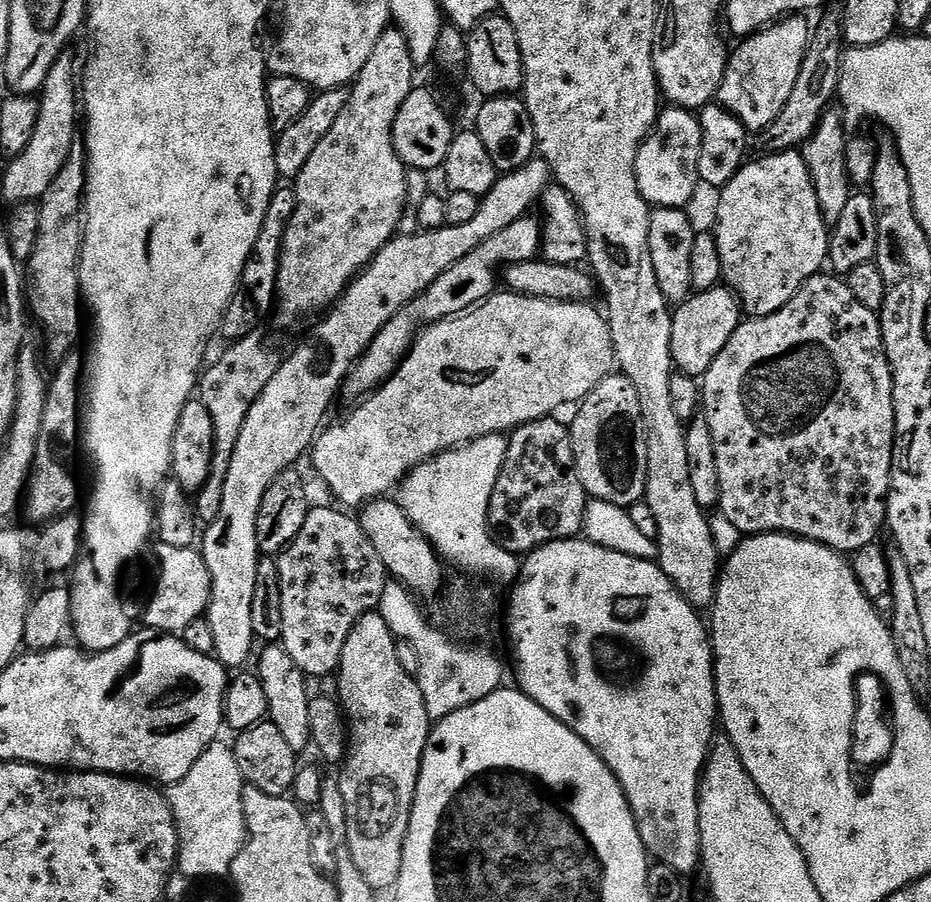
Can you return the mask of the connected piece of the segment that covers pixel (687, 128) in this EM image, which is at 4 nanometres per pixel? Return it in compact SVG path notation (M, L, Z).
M675 106L663 109L648 139L641 144L635 162L640 196L654 208L684 208L699 189L698 158L702 132L699 117L689 109Z

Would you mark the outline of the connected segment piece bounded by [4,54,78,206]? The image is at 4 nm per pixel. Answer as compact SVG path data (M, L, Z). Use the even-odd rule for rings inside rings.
M65 54L54 62L44 87L40 89L40 117L34 128L34 138L4 172L4 196L9 205L39 201L50 190L58 170L66 166L68 156L74 151L76 140L76 112L78 116L78 68L72 65L71 55Z

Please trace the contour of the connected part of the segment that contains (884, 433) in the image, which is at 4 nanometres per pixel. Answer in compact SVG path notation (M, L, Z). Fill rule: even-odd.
M817 274L809 278L807 282L800 287L798 294L794 294L794 298L790 298L790 302L786 302L786 306L782 306L782 310L778 310L769 316L745 319L736 327L734 334L730 338L730 342L726 342L722 354L718 354L718 358L714 358L710 370L702 377L702 415L706 418L706 422L710 426L710 434L714 434L714 458L718 458L718 486L720 487L719 515L730 518L730 523L738 526L738 530L742 534L783 532L790 536L800 536L803 540L813 540L819 544L824 544L826 547L833 548L835 552L841 554L851 554L862 550L862 546L870 546L871 544L877 543L879 536L876 535L879 534L880 528L882 532L888 519L888 493L892 491L892 455L894 454L894 442L896 441L894 382L892 381L892 367L890 366L888 355L884 349L884 339L882 338L882 330L880 329L879 315L870 310L866 310L866 306L862 306L862 302L858 302L858 298L854 298L854 294L850 294L847 283L845 283L839 275L824 275L825 274Z

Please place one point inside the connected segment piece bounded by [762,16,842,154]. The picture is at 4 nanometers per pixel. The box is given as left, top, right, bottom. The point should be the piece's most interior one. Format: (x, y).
(818, 83)

